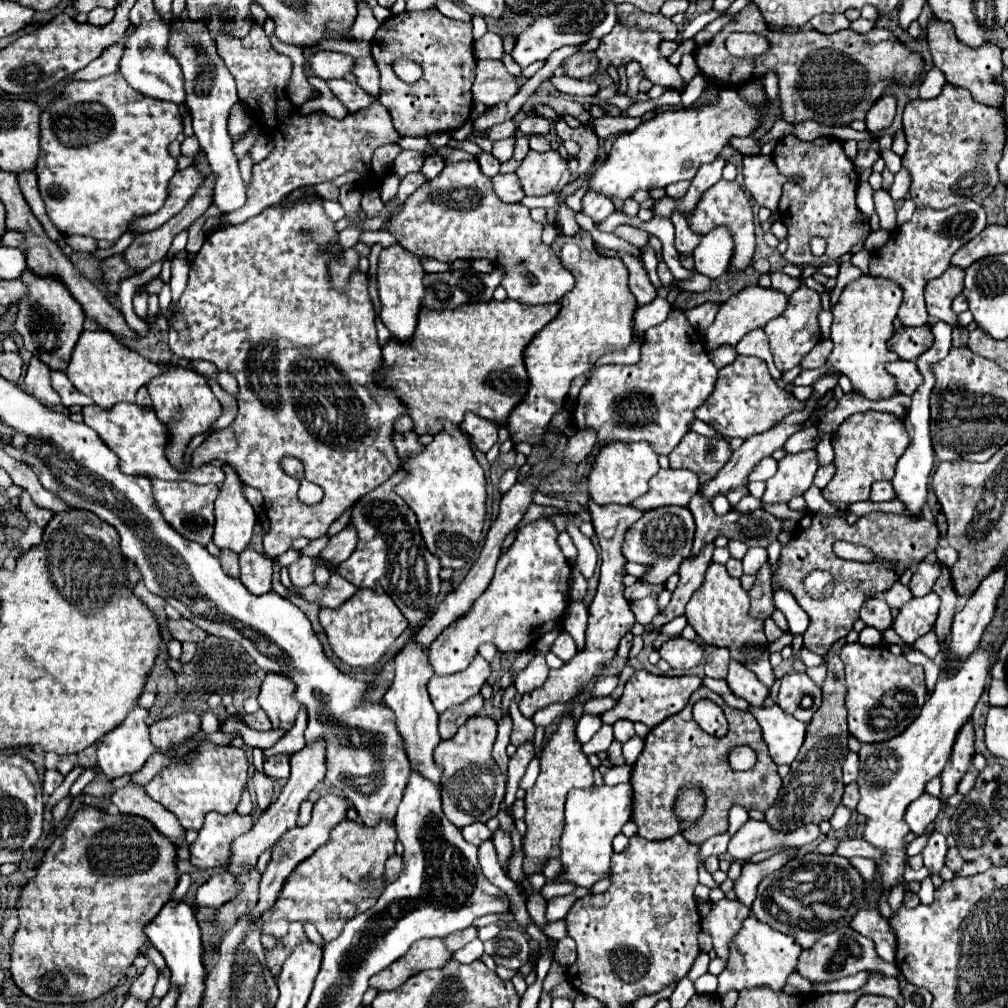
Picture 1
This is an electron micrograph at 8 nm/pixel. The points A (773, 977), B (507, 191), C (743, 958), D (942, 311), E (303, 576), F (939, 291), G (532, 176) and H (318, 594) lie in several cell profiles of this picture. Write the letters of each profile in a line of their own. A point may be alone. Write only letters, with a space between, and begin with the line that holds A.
A C
B
D F
E
G
H

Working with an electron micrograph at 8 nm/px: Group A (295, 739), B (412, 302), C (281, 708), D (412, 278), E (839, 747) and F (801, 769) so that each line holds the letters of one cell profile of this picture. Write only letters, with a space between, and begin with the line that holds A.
A
B D
C
E F

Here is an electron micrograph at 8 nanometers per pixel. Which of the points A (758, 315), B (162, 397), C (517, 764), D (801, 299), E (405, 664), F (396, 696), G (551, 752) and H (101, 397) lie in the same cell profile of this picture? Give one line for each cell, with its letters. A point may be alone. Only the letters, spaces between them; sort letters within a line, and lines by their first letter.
A
B
C
D
E F
G
H

